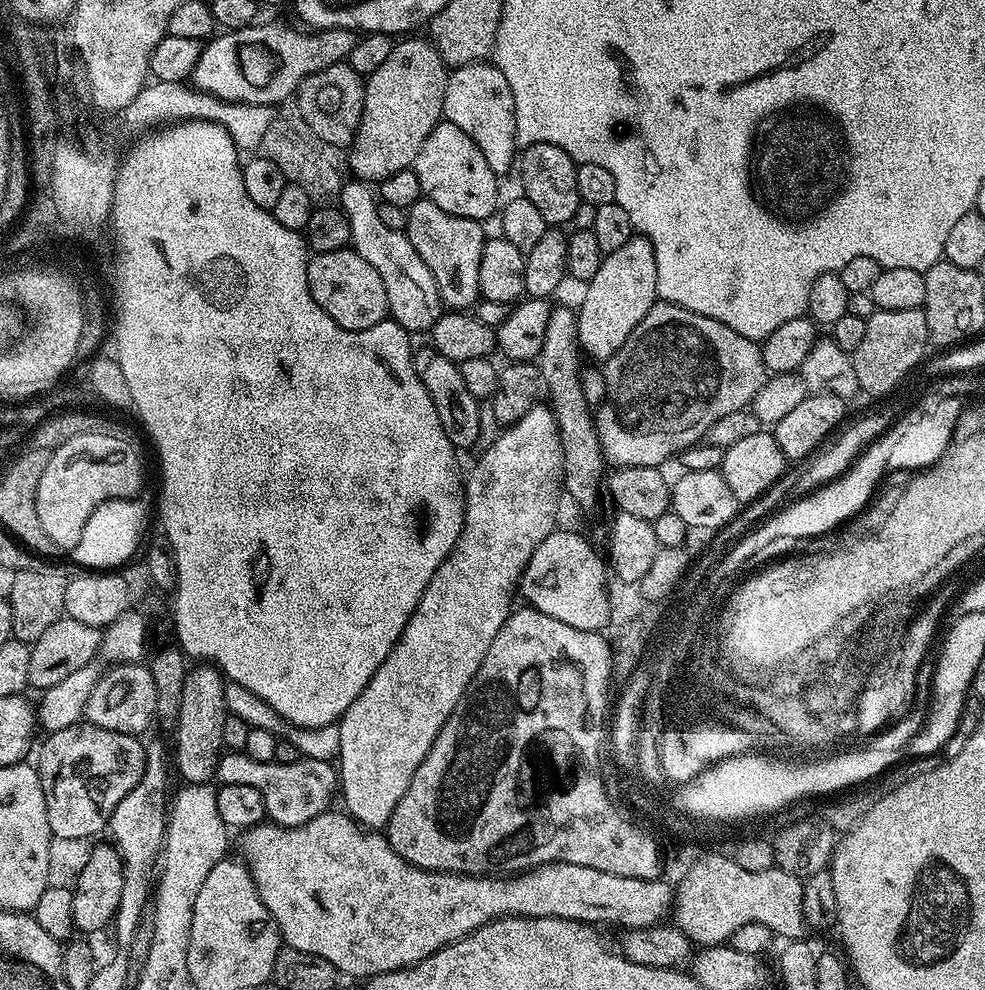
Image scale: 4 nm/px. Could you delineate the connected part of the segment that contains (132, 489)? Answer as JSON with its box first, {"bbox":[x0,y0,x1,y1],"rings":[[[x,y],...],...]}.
{"bbox":[36,433,144,550],"rings":[[[82,433],[70,437],[55,449],[48,457],[48,465],[38,482],[36,491],[36,509],[38,522],[42,522],[42,530],[56,544],[57,549],[71,550],[78,546],[82,530],[90,519],[90,514],[98,506],[112,499],[133,499],[144,480],[144,472],[140,469],[140,456],[124,440],[119,440],[116,434],[108,433]]]}

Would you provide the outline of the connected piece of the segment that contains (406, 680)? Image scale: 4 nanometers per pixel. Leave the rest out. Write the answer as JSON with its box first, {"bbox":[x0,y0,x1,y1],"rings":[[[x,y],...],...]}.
{"bbox":[338,406,564,830],"rings":[[[537,406],[530,409],[522,418],[518,418],[516,424],[507,425],[503,431],[504,433],[493,442],[492,448],[486,449],[481,454],[480,461],[472,468],[472,473],[469,476],[467,473],[464,486],[464,525],[454,550],[445,558],[442,566],[438,566],[438,570],[434,570],[434,578],[430,578],[430,582],[426,586],[426,590],[422,594],[410,622],[406,622],[398,642],[390,650],[390,654],[382,662],[382,666],[378,666],[378,670],[374,670],[374,674],[370,678],[370,682],[366,682],[362,694],[358,694],[358,698],[354,698],[354,702],[350,702],[350,706],[338,721],[340,730],[338,792],[340,796],[341,794],[344,795],[343,811],[365,829],[380,830],[387,825],[394,806],[400,801],[402,794],[406,794],[410,778],[414,776],[414,770],[418,768],[422,758],[428,753],[434,738],[438,734],[438,730],[442,728],[446,718],[454,710],[454,706],[458,706],[458,702],[462,698],[462,694],[470,686],[474,674],[478,674],[478,666],[482,666],[482,658],[486,658],[486,650],[490,650],[490,642],[494,642],[494,638],[498,635],[498,630],[502,630],[509,612],[513,611],[512,595],[514,597],[517,595],[520,576],[526,570],[534,550],[538,550],[538,546],[548,542],[548,536],[551,532],[557,531],[556,519],[560,516],[560,496],[562,500],[562,489],[564,487],[564,451],[560,441],[560,421],[556,419],[551,407]]]}

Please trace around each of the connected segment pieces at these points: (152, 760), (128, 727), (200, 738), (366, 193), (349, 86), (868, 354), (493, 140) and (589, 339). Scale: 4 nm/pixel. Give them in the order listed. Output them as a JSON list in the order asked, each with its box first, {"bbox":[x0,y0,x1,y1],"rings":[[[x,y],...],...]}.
[{"bbox":[108,740,170,950],"rings":[[[158,740],[145,745],[145,760],[142,778],[138,780],[133,790],[122,798],[121,802],[115,806],[111,812],[111,818],[108,820],[108,834],[111,834],[113,845],[116,847],[123,862],[123,882],[122,893],[120,895],[120,904],[116,910],[116,914],[112,921],[112,929],[114,928],[114,936],[116,938],[115,947],[118,950],[132,950],[135,947],[136,932],[144,912],[144,908],[149,905],[150,895],[152,892],[152,880],[150,882],[147,877],[155,862],[157,865],[159,856],[163,849],[163,841],[165,836],[166,809],[168,806],[168,794],[166,796],[166,786],[168,784],[168,768],[170,772],[170,762],[166,760],[166,748]]]},{"bbox":[83,662,155,736],"rings":[[[137,662],[117,664],[101,675],[94,690],[90,690],[90,698],[86,698],[83,719],[99,728],[136,736],[147,730],[148,723],[154,720],[155,716],[154,679],[151,678],[149,665]]]},{"bbox":[174,664,226,784],"rings":[[[198,664],[191,667],[185,676],[184,686],[182,686],[182,698],[180,698],[180,706],[177,717],[174,719],[174,726],[176,726],[176,762],[174,758],[174,768],[176,768],[179,774],[184,778],[182,779],[186,784],[208,784],[214,777],[216,773],[216,766],[218,764],[218,759],[222,755],[222,722],[226,715],[226,709],[224,707],[224,686],[225,680],[223,678],[223,673],[220,672],[215,665],[205,665]]]},{"bbox":[338,178,442,334],"rings":[[[355,178],[349,179],[343,185],[338,204],[348,215],[352,235],[351,247],[359,256],[366,258],[366,262],[370,262],[374,270],[378,270],[386,286],[391,319],[398,321],[410,334],[427,333],[442,315],[440,291],[434,282],[430,266],[426,266],[426,262],[418,258],[418,250],[410,246],[404,232],[390,230],[390,226],[382,222],[378,214],[380,204],[371,183]]]},{"bbox":[294,62,365,146],"rings":[[[347,62],[326,66],[326,70],[318,70],[318,74],[310,74],[300,83],[294,93],[294,108],[325,140],[333,140],[340,146],[351,145],[364,109],[364,81],[365,77],[356,73]]]},{"bbox":[850,308,930,397],"rings":[[[923,308],[877,310],[866,320],[866,335],[858,345],[858,350],[850,353],[854,374],[858,374],[860,392],[887,397],[892,388],[899,388],[909,373],[921,367],[927,348],[930,348],[930,341]]]},{"bbox":[443,63,518,178],"rings":[[[496,63],[461,64],[449,71],[443,119],[458,126],[462,134],[470,134],[474,146],[482,150],[490,170],[494,170],[497,177],[504,178],[511,168],[513,171],[518,160],[514,94],[510,94],[510,82],[506,82],[506,74],[498,70]]]},{"bbox":[578,234,657,362],"rings":[[[633,234],[618,250],[605,255],[598,274],[586,281],[584,297],[578,303],[578,338],[581,349],[596,362],[607,362],[634,334],[638,322],[646,318],[652,305],[657,303],[656,263],[654,246],[646,237]]]}]

